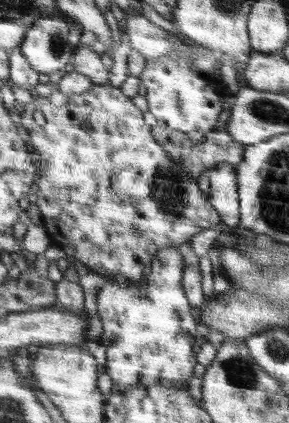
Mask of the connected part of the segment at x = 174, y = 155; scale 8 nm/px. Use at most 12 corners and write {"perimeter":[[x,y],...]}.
{"perimeter":[[226,126],[192,143],[186,134],[151,127],[152,138],[191,177],[219,163],[238,165],[246,146]]}

